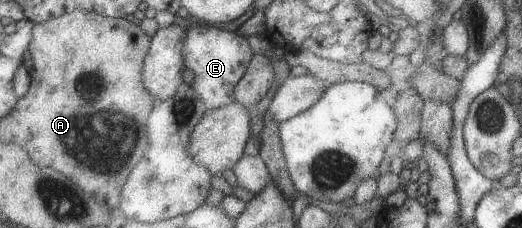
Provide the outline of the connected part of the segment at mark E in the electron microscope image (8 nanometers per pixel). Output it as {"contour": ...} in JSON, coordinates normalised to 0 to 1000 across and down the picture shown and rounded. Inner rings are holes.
{"contour":[[[366,114],[351,154],[349,285],[370,320],[370,355],[362,382],[385,434],[385,452],[400,478],[420,478],[448,447],[446,386],[469,320],[485,237],[471,162],[450,140],[427,136],[418,123]]]}

